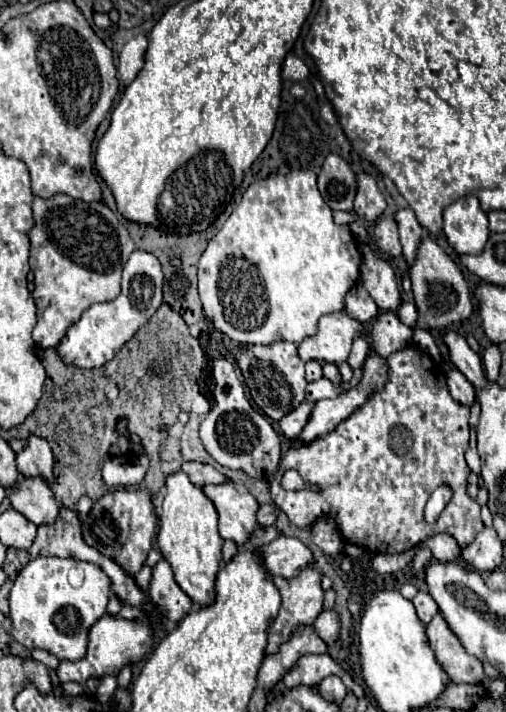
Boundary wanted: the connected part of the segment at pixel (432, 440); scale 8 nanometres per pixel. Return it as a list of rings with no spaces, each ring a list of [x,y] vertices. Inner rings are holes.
[[[413,343],[405,351],[395,351],[389,355],[387,363],[389,381],[383,391],[371,395],[365,407],[355,411],[325,437],[311,441],[301,451],[287,451],[283,455],[279,469],[271,481],[271,497],[297,527],[311,531],[313,525],[323,515],[327,515],[335,521],[345,543],[359,545],[373,555],[403,553],[439,533],[451,535],[459,547],[467,547],[485,527],[479,515],[479,503],[467,495],[467,477],[471,473],[465,463],[465,451],[469,447],[469,407],[457,403],[451,397],[443,369]],[[289,469],[295,469],[301,475],[305,489],[287,491],[281,487],[283,473]],[[441,485],[451,487],[453,497],[437,521],[427,523],[423,515],[427,499]]]

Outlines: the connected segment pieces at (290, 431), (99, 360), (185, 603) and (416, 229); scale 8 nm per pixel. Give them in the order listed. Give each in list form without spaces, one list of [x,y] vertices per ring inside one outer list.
[[[303,401],[297,409],[293,409],[289,415],[285,415],[285,419],[279,421],[279,431],[287,437],[287,439],[295,439],[303,427],[307,425],[311,411],[313,411],[313,401]]]
[[[133,251],[123,267],[121,295],[109,303],[95,303],[83,317],[67,329],[65,339],[59,343],[57,351],[67,365],[81,369],[95,369],[105,365],[115,357],[115,353],[127,343],[139,327],[143,327],[163,303],[163,269],[159,259],[147,251]]]
[[[165,559],[157,561],[157,565],[153,567],[149,597],[171,621],[181,621],[181,617],[191,609],[191,599],[175,583],[171,565]]]
[[[411,207],[399,209],[395,215],[397,223],[399,223],[399,237],[401,237],[401,245],[403,245],[403,257],[407,261],[407,265],[413,265],[417,259],[417,251],[421,245],[421,235],[423,235],[423,227],[417,221],[415,213]]]

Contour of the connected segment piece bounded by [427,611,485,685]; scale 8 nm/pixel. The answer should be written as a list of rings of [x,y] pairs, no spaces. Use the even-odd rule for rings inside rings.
[[[441,611],[427,625],[427,635],[437,661],[441,663],[441,667],[445,669],[445,673],[451,677],[453,683],[479,685],[485,679],[483,663],[465,651],[463,643],[449,629]]]

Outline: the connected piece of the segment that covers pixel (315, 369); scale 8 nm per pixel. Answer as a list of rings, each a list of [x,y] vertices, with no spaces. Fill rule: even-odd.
[[[317,360],[305,363],[305,377],[308,382],[318,380],[323,377],[322,365]]]

